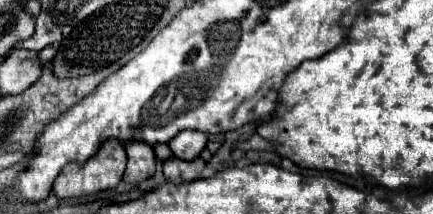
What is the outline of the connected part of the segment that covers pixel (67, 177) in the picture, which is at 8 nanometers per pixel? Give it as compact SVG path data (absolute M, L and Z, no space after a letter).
M118 140L104 142L86 164L68 164L54 182L56 198L80 198L116 188L126 170L126 152Z

